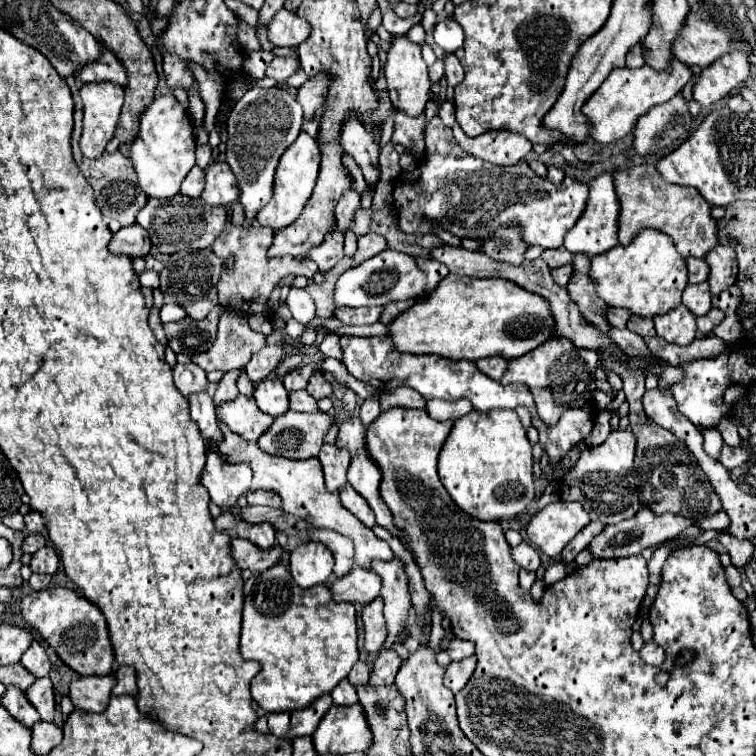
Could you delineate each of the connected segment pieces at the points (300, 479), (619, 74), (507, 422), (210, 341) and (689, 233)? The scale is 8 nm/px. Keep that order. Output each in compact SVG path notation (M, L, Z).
M220 425L220 431L224 433L224 441L216 441L216 451L224 457L224 461L230 463L246 463L252 467L254 473L250 491L256 489L272 489L282 497L282 509L286 513L292 513L296 517L304 517L310 521L310 525L318 529L336 529L338 533L350 537L356 547L356 565L370 569L372 559L392 559L394 553L388 547L386 541L378 539L372 529L368 529L362 521L352 517L344 505L340 505L340 499L336 493L326 493L324 477L322 477L322 465L318 459L308 461L288 461L284 457L272 457L264 453L256 443L246 443L236 433L232 433L226 425Z
M672 59L668 69L662 69L662 71L656 71L650 65L642 65L638 69L628 69L628 67L612 69L606 81L582 107L582 113L592 123L592 131L590 131L592 139L596 139L602 145L608 145L626 137L636 127L636 121L644 113L676 97L682 91L682 87L692 79L692 75L694 75L692 69L678 59Z
M472 411L454 421L438 457L438 475L464 513L480 521L502 521L522 513L534 499L532 465L532 445L516 411Z
M214 307L210 315L202 321L194 321L192 317L164 323L164 333L168 337L168 345L174 353L186 353L188 357L196 353L208 351L216 341L216 325L222 309Z
M636 165L624 169L614 175L616 195L620 201L620 219L618 219L618 241L620 245L628 245L632 237L644 229L658 229L674 239L678 253L686 257L706 257L710 249L718 243L716 221L710 215L710 205L700 197L696 187L682 187L674 183L666 183L660 179L654 165Z

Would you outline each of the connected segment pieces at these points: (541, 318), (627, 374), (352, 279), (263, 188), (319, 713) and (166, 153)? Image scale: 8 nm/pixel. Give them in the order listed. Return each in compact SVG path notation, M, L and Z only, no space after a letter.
M448 275L428 299L412 305L390 323L394 347L402 353L434 353L452 361L476 361L500 355L514 359L552 339L556 323L544 297L506 279L468 279Z
M616 357L612 361L604 361L602 367L614 369L622 381L624 381L624 393L626 401L630 405L628 419L630 429L636 435L638 447L636 447L636 459L634 459L634 479L640 493L640 503L654 513L672 511L682 515L682 509L702 509L702 513L712 515L720 509L720 497L716 497L716 491L712 485L708 485L708 479L704 477L704 471L700 465L696 465L692 453L688 453L688 447L684 441L678 441L678 437L672 437L666 429L650 421L642 409L642 395L644 395L644 373L632 373L628 365L620 365Z
M386 249L372 259L344 271L336 281L334 299L336 305L348 307L362 307L362 305L386 305L390 301L402 299L416 299L422 297L426 291L426 275L420 271L412 255Z
M252 87L230 111L226 163L240 183L240 203L246 207L246 219L252 223L258 209L272 197L272 179L282 153L296 141L302 127L302 107L296 97L278 87Z
M320 697L310 706L293 711L266 713L256 721L256 729L260 733L294 739L312 735L316 731L316 725L324 717L324 713L332 707L332 697Z
M158 95L140 115L140 131L128 145L128 157L138 175L138 185L148 197L170 199L180 191L188 171L194 167L194 125L190 113L174 95Z

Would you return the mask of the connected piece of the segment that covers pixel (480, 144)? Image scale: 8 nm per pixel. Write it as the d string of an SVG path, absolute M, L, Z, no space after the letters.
M454 125L454 137L456 143L466 151L472 153L492 165L516 165L526 157L526 153L532 149L532 143L518 133L512 131L488 131L480 137L468 137L460 125Z

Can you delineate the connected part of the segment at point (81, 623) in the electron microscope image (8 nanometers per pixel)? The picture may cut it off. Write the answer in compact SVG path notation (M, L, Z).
M50 587L44 591L32 591L22 599L24 619L38 629L60 659L80 675L110 675L114 669L114 653L108 639L106 619L96 605L80 597L76 591L64 587Z

